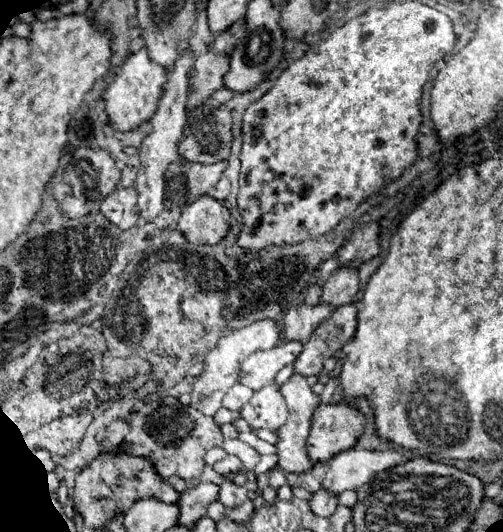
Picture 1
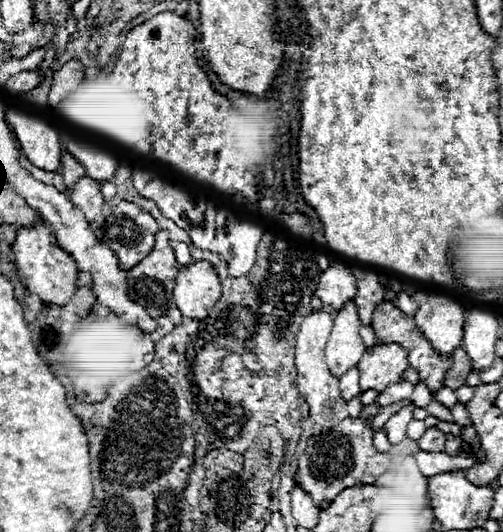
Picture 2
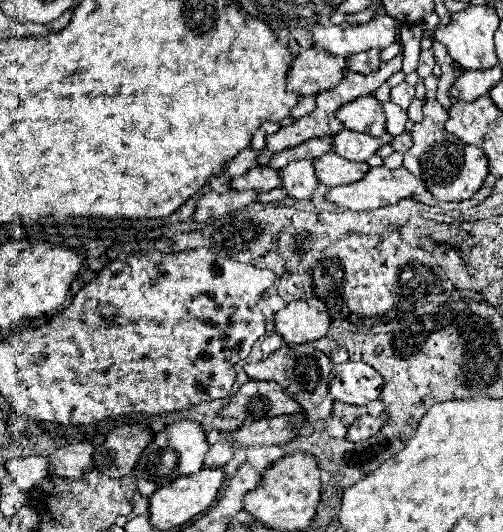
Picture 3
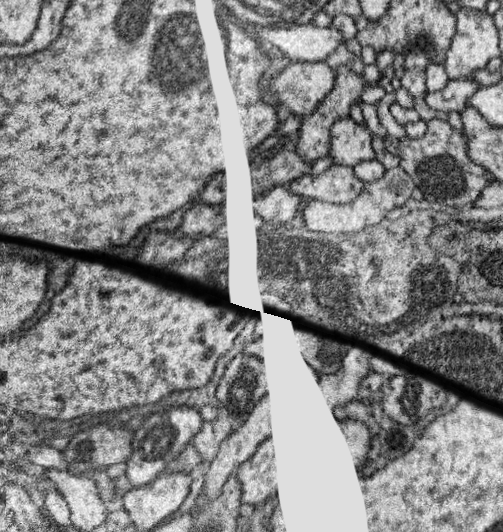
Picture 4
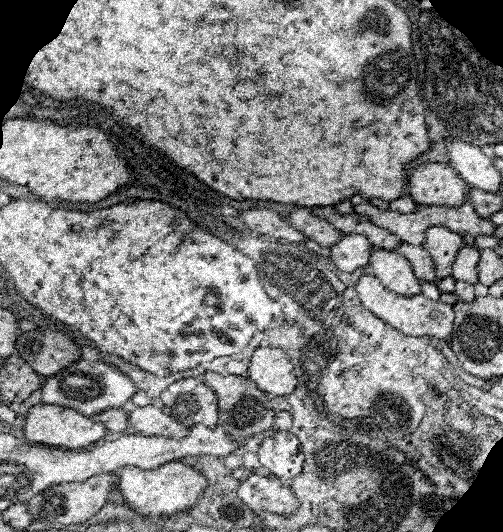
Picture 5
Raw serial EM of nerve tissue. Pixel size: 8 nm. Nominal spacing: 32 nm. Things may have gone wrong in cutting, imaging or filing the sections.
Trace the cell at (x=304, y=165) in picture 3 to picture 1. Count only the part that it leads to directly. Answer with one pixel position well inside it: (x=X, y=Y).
(x=299, y=323)

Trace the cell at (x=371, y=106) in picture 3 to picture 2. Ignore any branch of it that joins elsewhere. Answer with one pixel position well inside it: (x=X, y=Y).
(x=382, y=366)

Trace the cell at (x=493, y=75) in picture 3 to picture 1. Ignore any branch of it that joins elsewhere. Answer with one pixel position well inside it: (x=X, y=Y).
(x=193, y=503)

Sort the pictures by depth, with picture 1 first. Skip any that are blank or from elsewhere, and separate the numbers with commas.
1, 4, 2, 5, 3

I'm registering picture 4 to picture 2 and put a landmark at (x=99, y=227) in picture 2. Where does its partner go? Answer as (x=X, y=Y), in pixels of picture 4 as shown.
(x=237, y=419)

